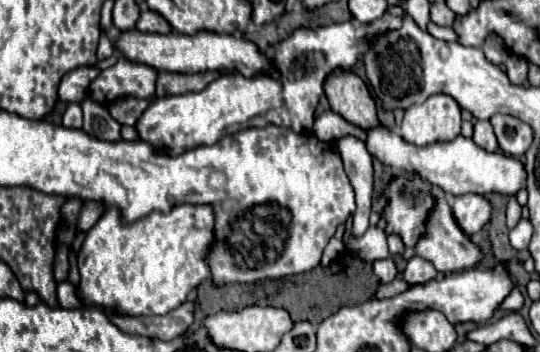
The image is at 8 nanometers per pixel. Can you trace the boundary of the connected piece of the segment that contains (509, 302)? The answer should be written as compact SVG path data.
M514 290L514 292L502 302L502 308L506 308L506 310L520 310L522 304L524 304L524 296L522 296L518 290Z

